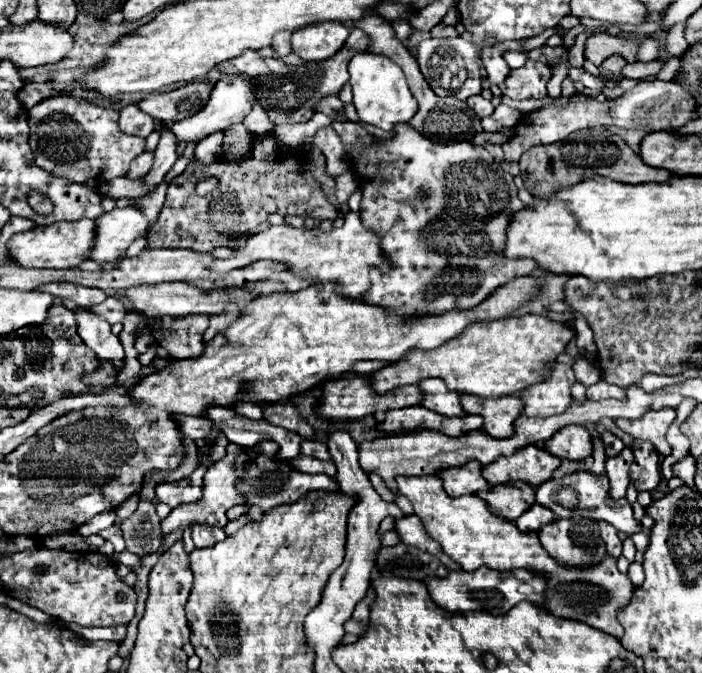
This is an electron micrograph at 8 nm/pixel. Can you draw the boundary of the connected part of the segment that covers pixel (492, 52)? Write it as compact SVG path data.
M485 48L483 54L483 64L485 64L485 70L487 70L487 80L489 84L495 84L495 86L501 86L509 74L509 66L507 62L501 58L501 50L499 48Z

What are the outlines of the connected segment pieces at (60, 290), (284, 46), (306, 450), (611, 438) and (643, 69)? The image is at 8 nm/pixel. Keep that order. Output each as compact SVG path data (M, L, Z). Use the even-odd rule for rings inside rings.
M65 282L45 284L45 286L41 286L41 290L53 294L53 296L59 296L59 298L69 298L77 306L95 306L107 298L107 294L103 290L87 288L87 286L79 286L79 284L65 284Z
M279 32L275 38L273 38L273 50L279 54L279 56L289 56L291 54L291 32Z
M305 439L305 442L301 444L301 452L307 456L313 456L313 458L319 458L319 460L331 460L327 445L311 442L310 439Z
M609 431L603 432L601 439L607 456L616 456L625 448L623 441Z
M651 60L651 62L633 62L627 64L621 72L621 76L625 78L633 78L633 80L643 80L647 76L657 76L659 70L665 66L663 60Z

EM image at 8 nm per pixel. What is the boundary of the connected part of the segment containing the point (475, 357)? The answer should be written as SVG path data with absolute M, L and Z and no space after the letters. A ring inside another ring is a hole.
M525 314L519 318L501 318L491 322L469 324L457 338L445 342L433 350L407 352L405 358L371 374L375 392L385 394L397 386L419 384L425 378L437 376L445 380L447 388L461 394L475 394L483 398L499 398L517 394L527 386L541 382L549 374L549 364L555 356L565 352L565 344L573 338L573 332L547 316Z

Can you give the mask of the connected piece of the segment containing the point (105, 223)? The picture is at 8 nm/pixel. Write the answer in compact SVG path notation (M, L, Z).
M137 206L115 208L111 212L105 212L95 220L95 224L97 238L89 258L97 262L113 262L119 256L125 256L129 244L145 236L149 228L149 220Z

